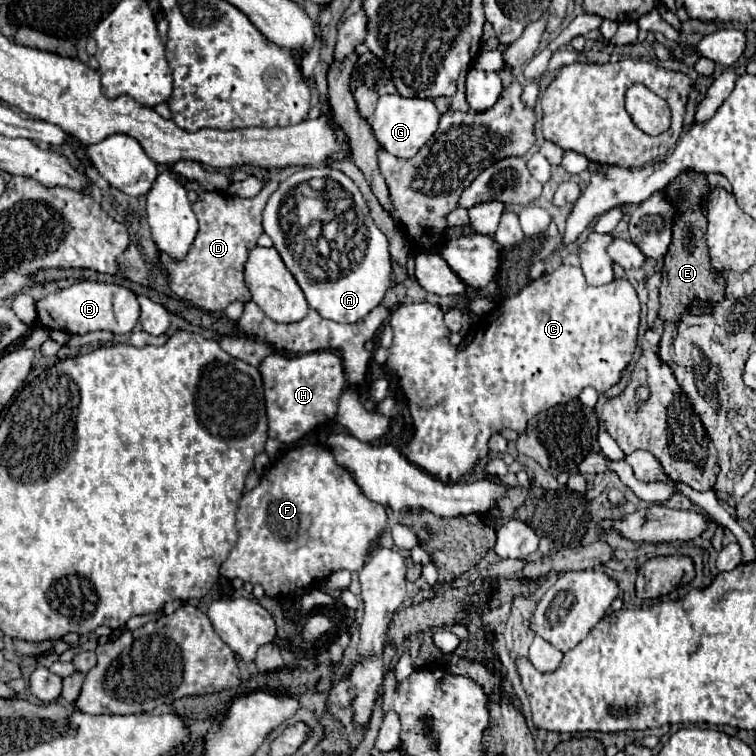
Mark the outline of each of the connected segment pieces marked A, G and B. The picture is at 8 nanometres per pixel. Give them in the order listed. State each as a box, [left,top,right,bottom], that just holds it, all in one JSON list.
[[263,165,391,323],[369,95,439,159],[37,281,139,335]]

